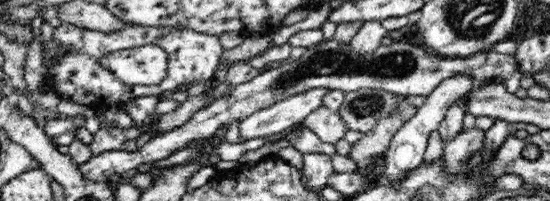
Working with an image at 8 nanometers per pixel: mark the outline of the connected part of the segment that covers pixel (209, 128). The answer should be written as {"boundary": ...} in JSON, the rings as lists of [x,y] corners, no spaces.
{"boundary":[[[324,40],[319,44],[310,46],[299,60],[291,58],[284,61],[277,68],[267,67],[251,79],[250,82],[239,84],[232,88],[229,96],[218,96],[218,99],[209,106],[197,112],[178,129],[173,129],[162,134],[157,134],[142,148],[134,153],[125,150],[111,150],[93,156],[89,162],[77,166],[77,171],[87,182],[110,183],[109,176],[113,174],[129,176],[135,172],[140,164],[150,163],[168,158],[175,152],[187,147],[192,141],[211,140],[217,129],[233,123],[236,119],[241,121],[253,112],[268,108],[277,102],[303,92],[316,91],[317,89],[337,90],[347,94],[371,88],[385,90],[390,94],[429,94],[441,80],[461,73],[461,70],[470,70],[475,77],[484,82],[491,82],[496,78],[503,80],[503,85],[508,92],[515,93],[520,87],[520,80],[525,76],[520,67],[520,58],[514,54],[501,54],[501,52],[483,51],[465,57],[465,60],[441,60],[431,56],[417,46],[395,42],[393,46],[377,46],[371,52],[357,52],[351,44],[343,44],[338,40]]]}

